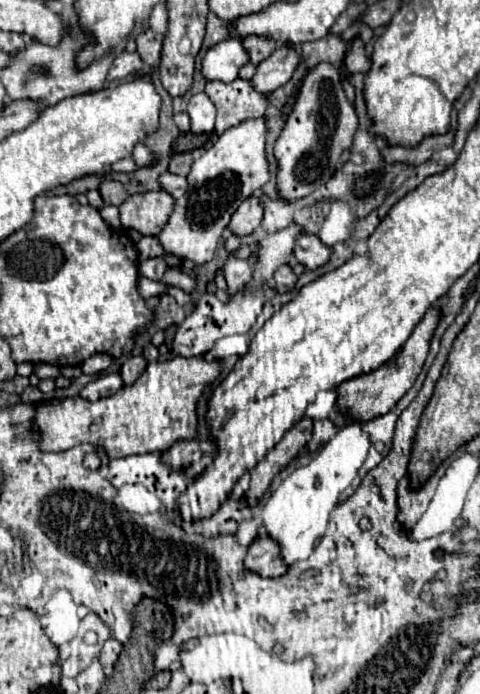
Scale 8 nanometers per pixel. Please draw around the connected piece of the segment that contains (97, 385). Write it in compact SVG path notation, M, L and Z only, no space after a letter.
M105 374L105 376L99 376L97 380L89 382L79 392L79 396L83 396L89 402L97 402L101 396L113 396L117 390L121 390L121 386L123 386L123 380L119 374Z

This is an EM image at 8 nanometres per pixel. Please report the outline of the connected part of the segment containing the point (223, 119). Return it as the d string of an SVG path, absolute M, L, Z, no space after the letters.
M237 78L229 84L211 80L207 82L205 92L217 106L217 124L215 124L217 136L247 118L263 116L269 106L269 94L257 92L253 84L243 78Z

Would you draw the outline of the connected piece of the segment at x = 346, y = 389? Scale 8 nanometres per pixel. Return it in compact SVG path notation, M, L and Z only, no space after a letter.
M429 308L427 314L423 316L423 320L415 326L409 340L389 362L381 364L377 370L373 370L369 374L361 374L361 376L355 376L355 378L343 382L339 386L339 396L337 396L339 406L343 410L347 410L359 422L367 422L371 418L377 418L379 414L387 414L387 410L391 410L391 406L395 406L395 402L415 384L415 380L423 368L423 362L429 354L429 344L439 326L441 316L443 316L441 308Z

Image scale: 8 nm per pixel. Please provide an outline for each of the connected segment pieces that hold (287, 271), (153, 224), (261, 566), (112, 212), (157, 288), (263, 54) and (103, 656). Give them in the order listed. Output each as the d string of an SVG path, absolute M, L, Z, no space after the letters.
M283 264L275 272L275 282L277 282L277 292L291 292L297 284L297 274L291 270L291 266Z
M163 190L129 196L121 206L123 228L137 230L143 236L157 236L165 228L173 208L175 198Z
M261 536L249 546L249 552L247 552L247 558L245 558L245 566L249 570L257 572L259 576L265 576L265 578L267 576L269 578L283 576L287 572L287 564L281 558L281 548L269 536Z
M103 206L99 212L101 212L103 220L105 220L111 228L121 230L121 220L119 220L119 208L117 208L117 206Z
M140 276L138 279L138 292L145 300L157 294L161 295L167 287L168 286L161 281L155 282L147 280L147 278L143 276Z
M245 38L243 40L243 46L247 46L247 52L249 52L249 58L251 62L257 66L259 62L263 62L275 48L277 44L271 42L269 38Z
M107 638L103 648L101 648L101 654L99 654L99 662L103 664L103 668L111 670L113 664L117 662L117 656L121 652L121 644L115 640L115 638Z

